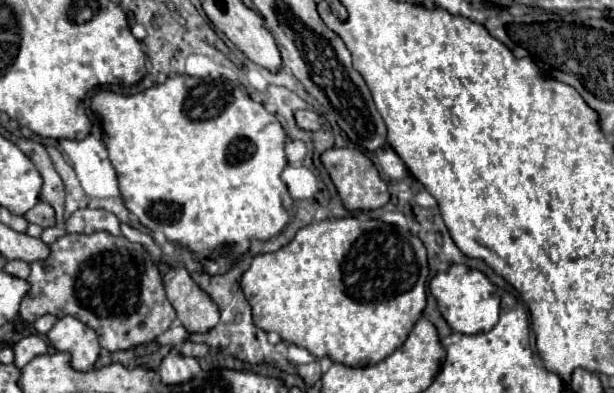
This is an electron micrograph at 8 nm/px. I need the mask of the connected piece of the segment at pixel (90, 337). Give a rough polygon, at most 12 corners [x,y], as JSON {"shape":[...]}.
{"shape":[[74,316],[46,334],[78,372],[94,368],[98,336]]}

